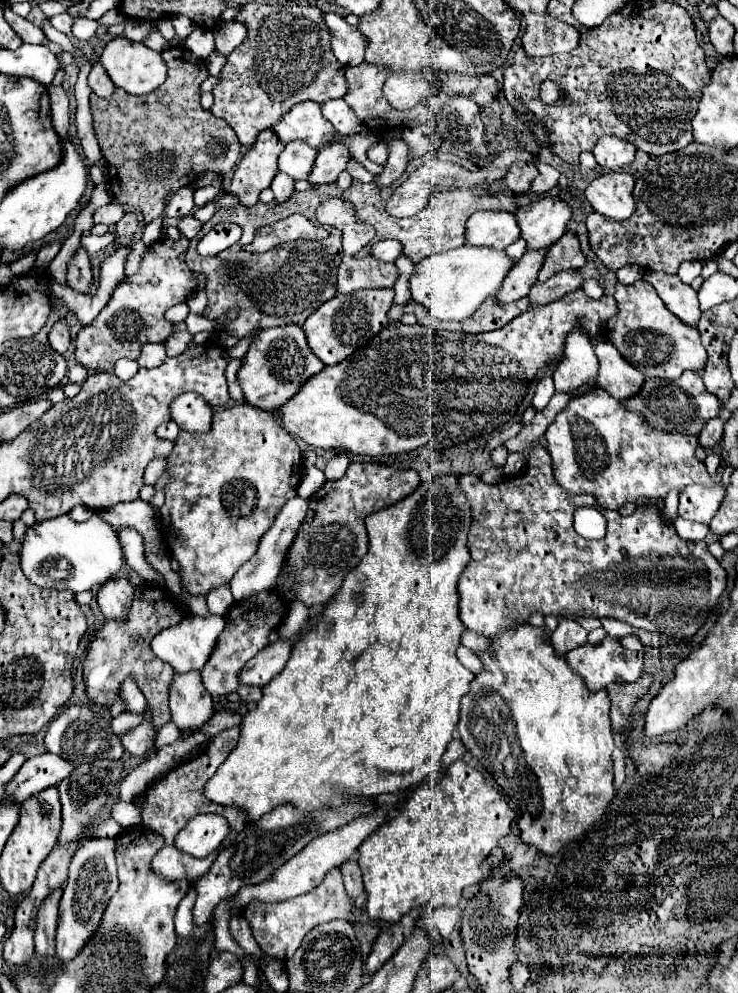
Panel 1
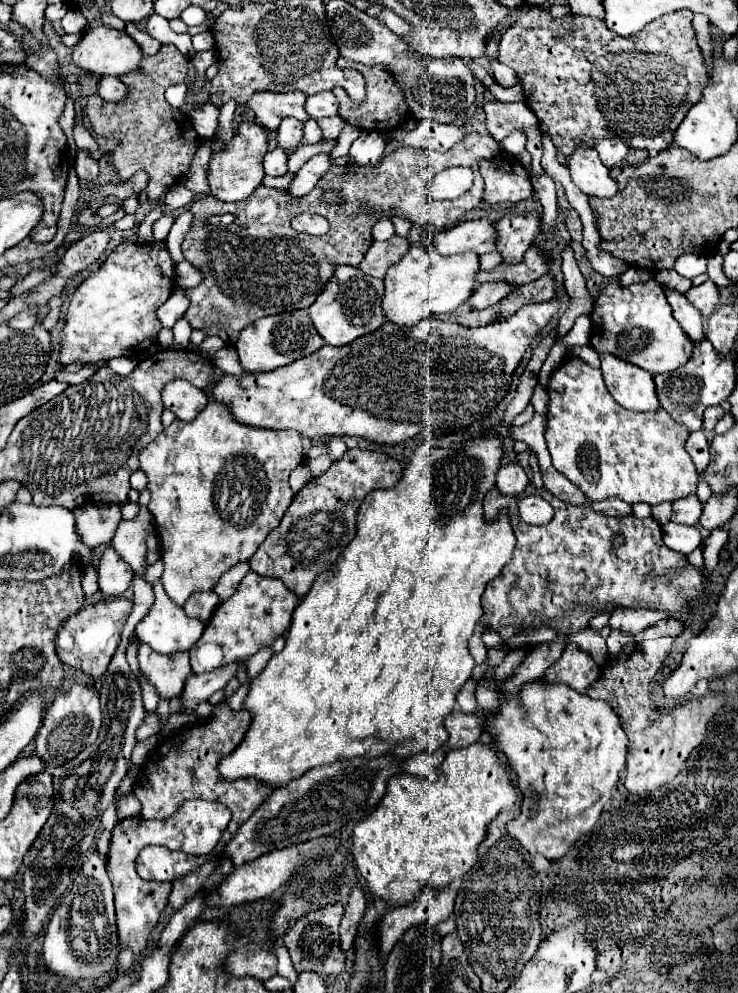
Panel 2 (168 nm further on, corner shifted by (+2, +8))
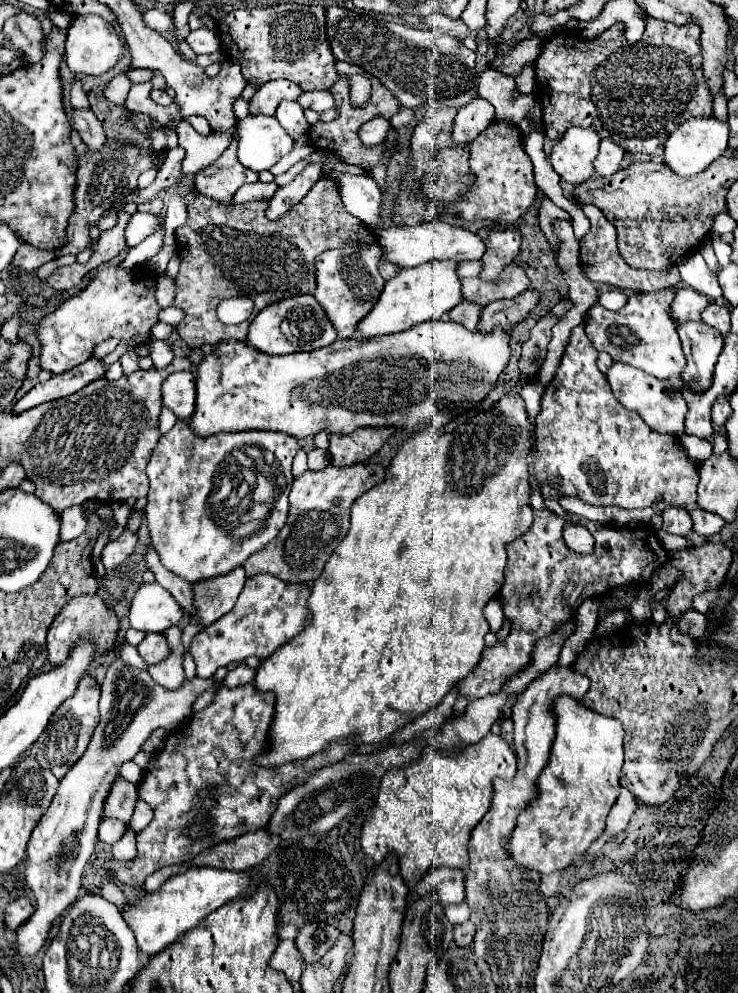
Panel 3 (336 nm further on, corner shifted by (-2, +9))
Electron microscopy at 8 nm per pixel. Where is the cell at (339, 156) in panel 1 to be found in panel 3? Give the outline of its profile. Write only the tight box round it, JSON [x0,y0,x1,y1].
[266,166,322,220]

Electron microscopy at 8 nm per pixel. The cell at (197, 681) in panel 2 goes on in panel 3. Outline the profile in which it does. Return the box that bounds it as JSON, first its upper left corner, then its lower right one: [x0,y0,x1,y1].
[16,658,214,958]

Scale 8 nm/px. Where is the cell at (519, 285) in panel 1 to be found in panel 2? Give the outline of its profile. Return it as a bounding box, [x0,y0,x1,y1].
[468,281,514,309]

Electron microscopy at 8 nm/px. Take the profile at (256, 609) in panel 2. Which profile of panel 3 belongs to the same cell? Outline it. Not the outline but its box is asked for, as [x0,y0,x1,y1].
[190,574,310,678]

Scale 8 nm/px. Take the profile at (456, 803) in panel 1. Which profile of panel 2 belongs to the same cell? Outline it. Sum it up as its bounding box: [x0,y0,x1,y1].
[352,743,516,905]

